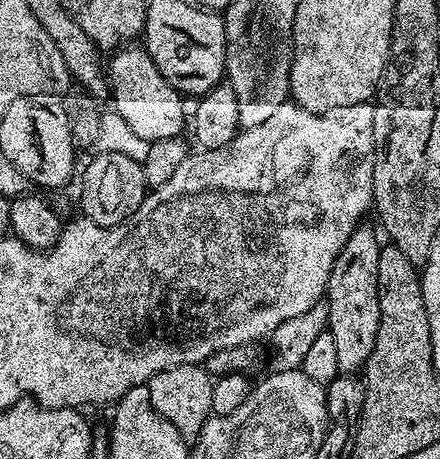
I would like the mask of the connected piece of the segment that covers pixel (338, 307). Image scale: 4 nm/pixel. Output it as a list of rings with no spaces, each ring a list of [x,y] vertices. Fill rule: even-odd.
[[[360,226],[347,238],[346,245],[339,250],[335,258],[335,266],[330,272],[327,291],[329,305],[329,326],[327,331],[331,338],[335,338],[339,373],[357,374],[362,371],[371,358],[371,350],[375,350],[375,334],[379,334],[379,254],[382,241],[377,241],[377,236],[367,226]]]

